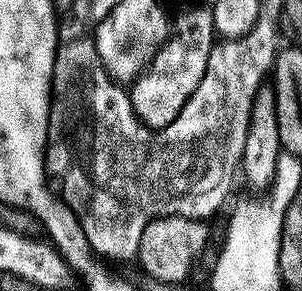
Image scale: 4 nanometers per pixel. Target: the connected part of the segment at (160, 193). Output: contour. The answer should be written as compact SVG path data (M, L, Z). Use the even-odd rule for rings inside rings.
M259 22L240 40L222 39L214 43L207 58L205 77L174 121L161 131L143 130L130 98L111 98L103 96L101 91L49 94L45 170L52 179L53 176L57 179L59 195L75 214L79 226L83 226L83 234L94 253L103 258L111 256L132 261L139 250L139 238L143 238L143 230L152 220L164 216L205 220L228 198L233 175L238 174L245 158L253 99L279 50L279 32L274 25L273 28ZM57 96L65 96L65 120L61 120L61 112L57 112L57 104L61 104Z

